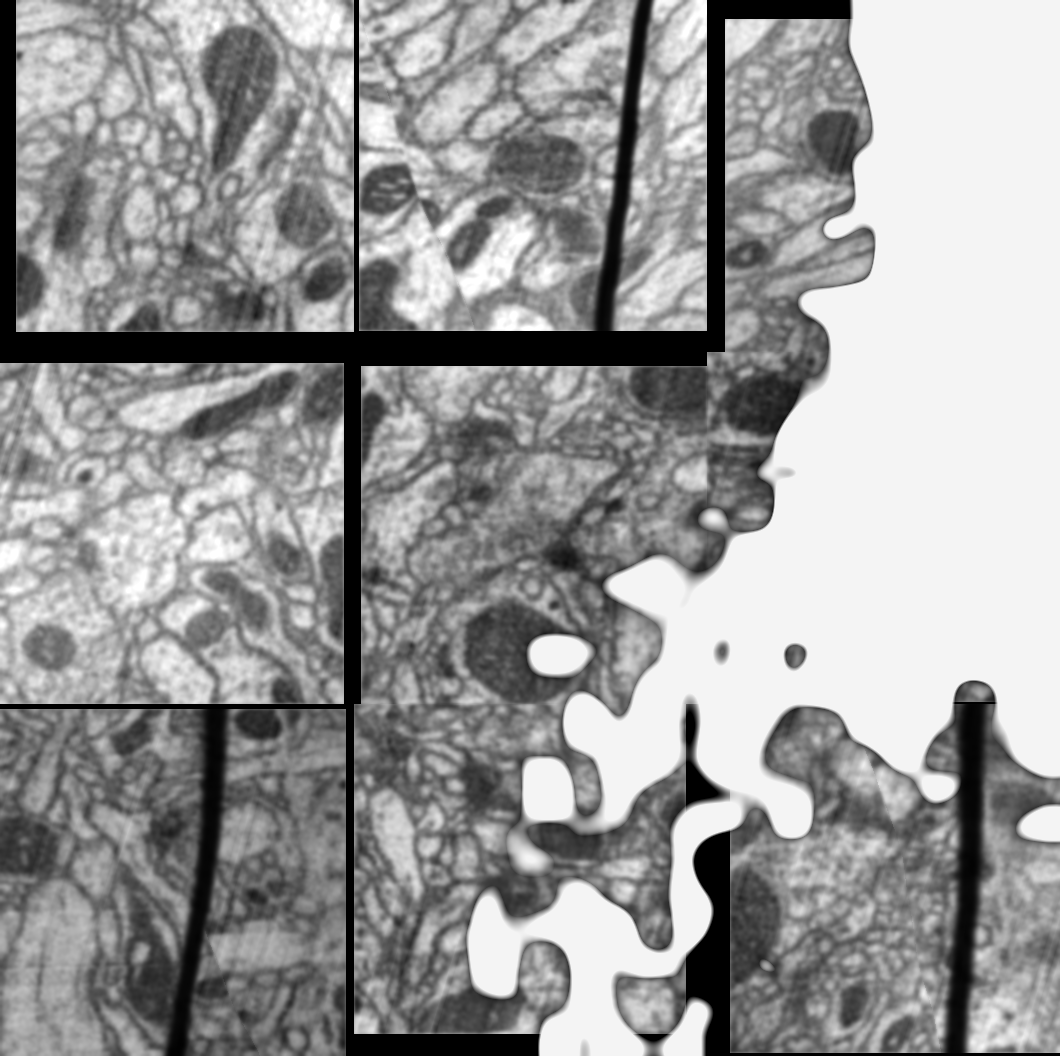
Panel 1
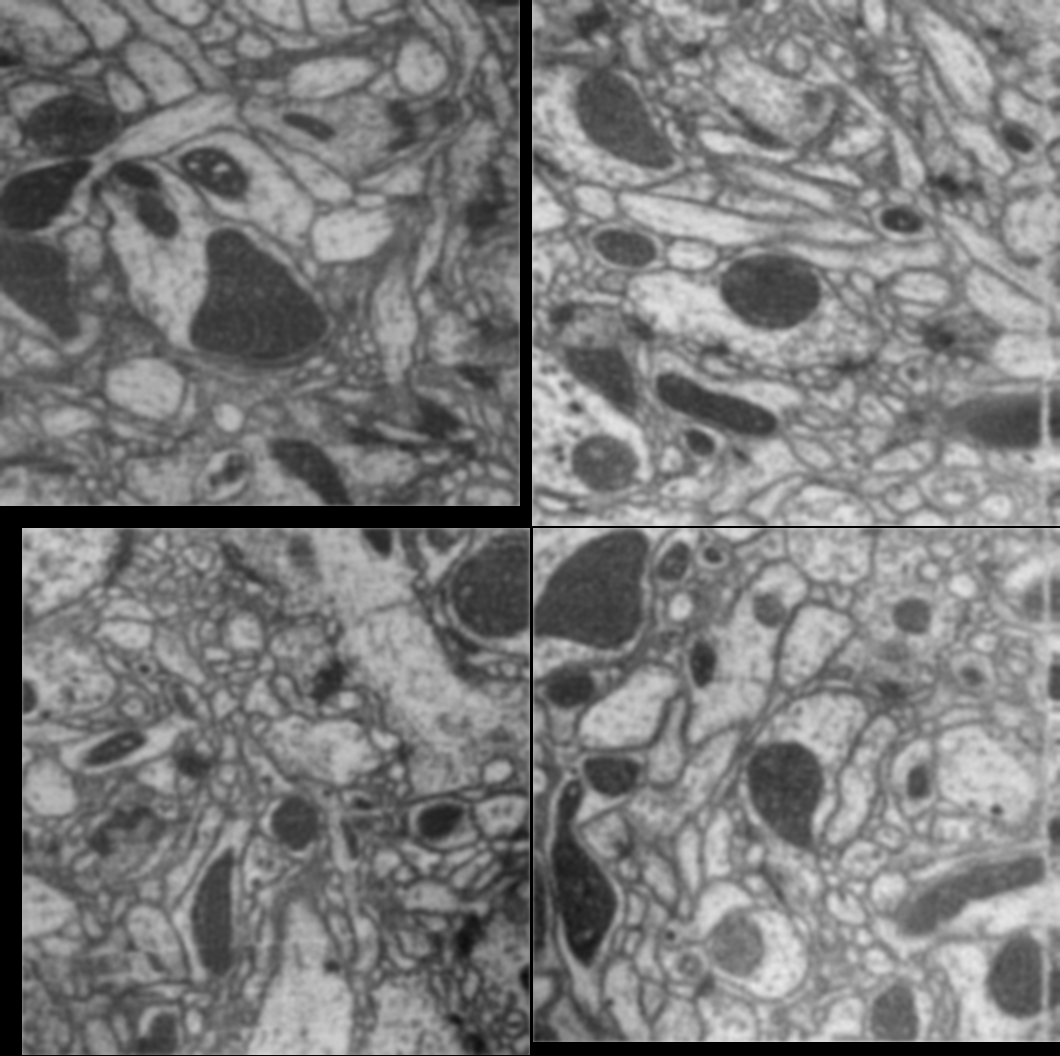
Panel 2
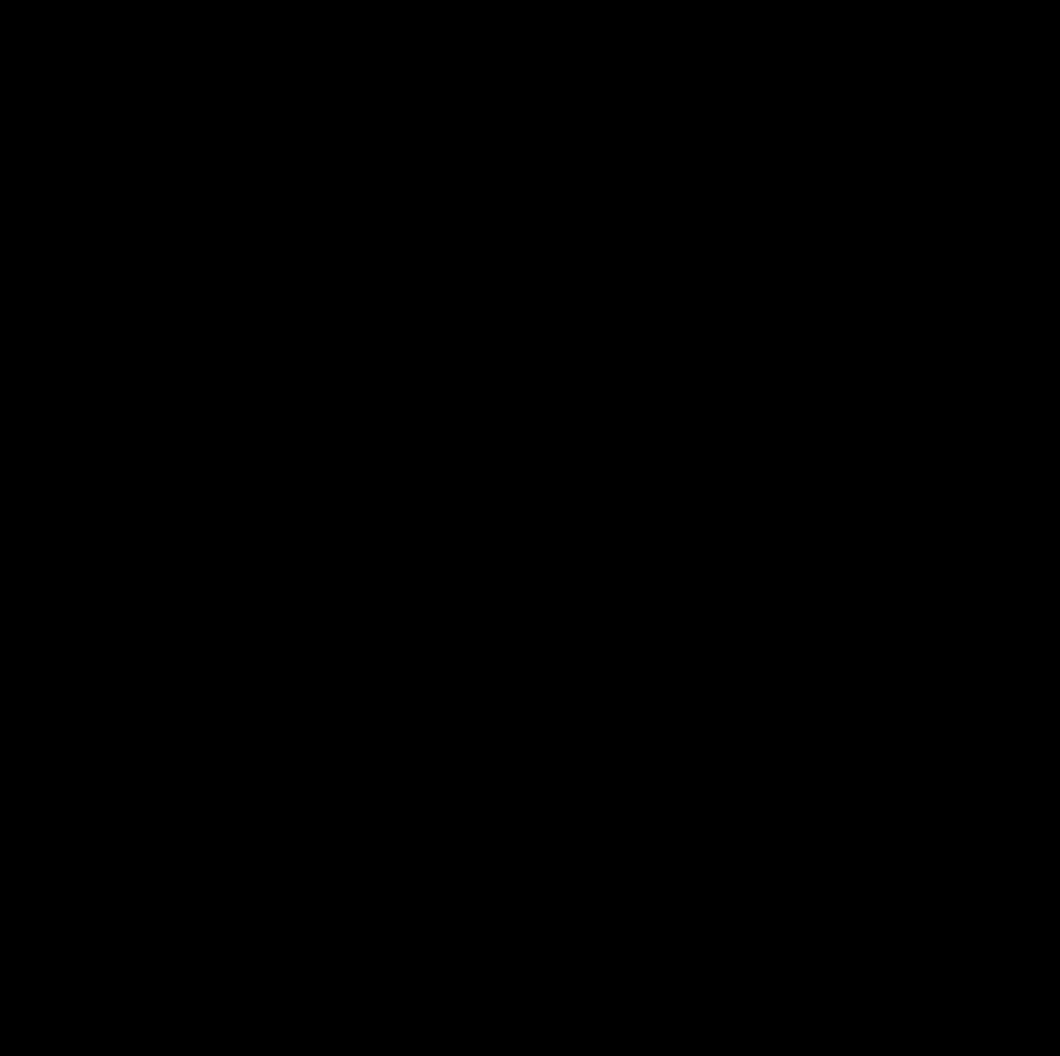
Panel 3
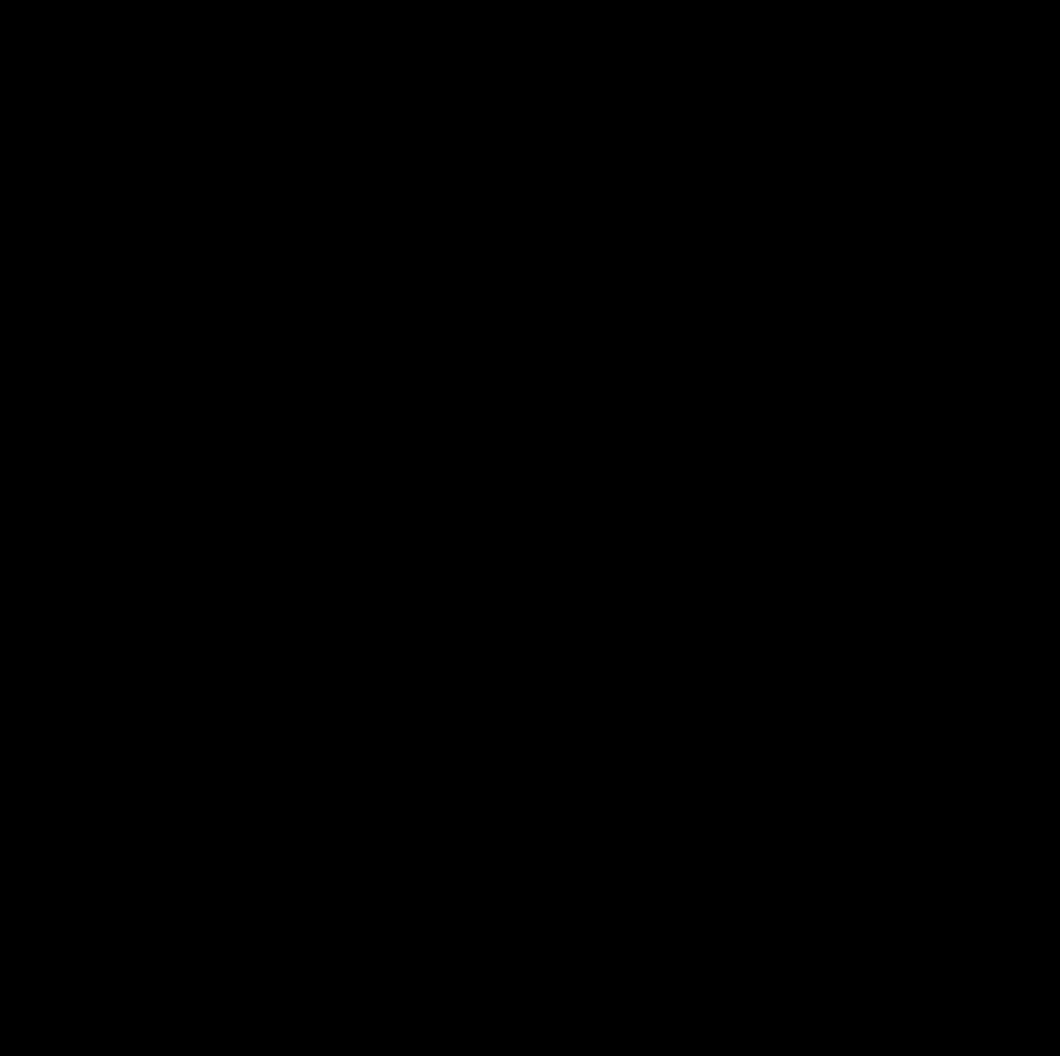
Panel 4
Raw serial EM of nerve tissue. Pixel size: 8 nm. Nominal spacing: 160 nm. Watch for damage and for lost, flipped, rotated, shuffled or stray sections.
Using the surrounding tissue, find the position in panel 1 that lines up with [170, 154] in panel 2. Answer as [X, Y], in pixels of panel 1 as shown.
[438, 206]

